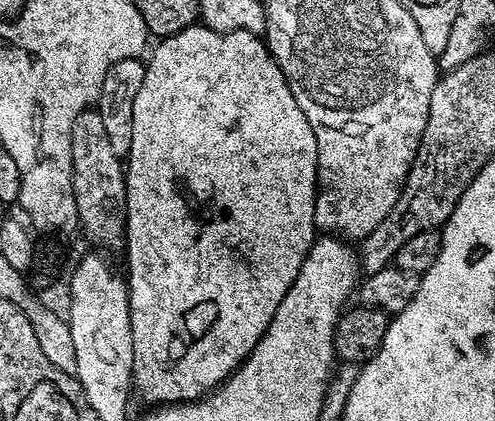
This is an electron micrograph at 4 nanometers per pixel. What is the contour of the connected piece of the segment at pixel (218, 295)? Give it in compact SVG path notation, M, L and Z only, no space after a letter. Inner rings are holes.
M196 24L196 25L194 25L194 26L190 26L190 27L189 27L189 28L185 28L185 29L184 29L184 30L182 30L182 31L181 31L181 32L177 32L177 33L176 33L176 34L174 34L174 36L172 36L172 37L171 37L171 38L165 38L165 39L162 39L162 41L160 41L160 42L159 42L159 43L158 43L158 45L159 45L159 47L157 47L157 48L156 48L156 50L155 50L155 51L153 51L153 50L154 50L154 49L152 49L152 50L151 50L151 51L150 51L150 54L151 54L151 53L152 53L152 54L151 54L151 62L150 62L150 58L149 58L149 61L148 61L148 62L147 62L147 63L146 63L146 67L147 67L147 71L146 71L146 72L145 72L145 84L141 84L141 92L137 92L137 96L136 96L136 97L135 97L135 99L134 99L134 100L133 100L133 144L132 144L132 145L131 145L131 152L130 152L130 155L129 155L129 157L128 157L128 158L127 158L127 159L126 159L126 162L125 162L125 173L126 173L126 175L127 175L127 233L126 233L126 235L125 235L125 251L126 251L126 250L127 250L127 270L128 270L128 272L129 272L129 273L131 273L131 278L130 278L130 277L129 277L129 297L130 297L130 299L131 299L131 335L132 335L132 336L133 336L133 368L132 368L132 369L131 369L131 377L132 377L132 379L133 379L133 386L134 386L134 389L135 389L135 390L136 390L136 391L138 391L138 393L139 393L139 390L140 390L140 392L141 392L141 393L143 393L143 398L144 398L144 400L145 400L145 401L147 401L147 402L155 402L155 403L151 403L151 404L186 404L186 403L188 403L188 402L190 402L190 401L194 401L194 400L195 400L195 399L198 399L198 398L199 398L199 397L200 397L200 396L203 396L203 395L206 395L206 394L207 394L207 393L208 393L208 392L211 392L211 391L214 391L214 390L215 390L215 389L216 389L216 387L218 387L218 386L219 386L219 385L220 385L220 383L222 383L222 382L223 382L223 381L224 381L224 380L226 380L226 379L228 379L228 378L230 378L230 377L231 377L231 375L232 375L232 374L234 374L234 373L235 373L235 371L236 371L236 370L238 370L238 369L239 369L239 367L240 367L240 365L241 365L241 363L242 363L242 361L243 361L243 359L244 359L244 358L246 358L246 357L247 357L247 355L248 355L248 354L250 354L250 353L251 353L251 351L252 351L252 350L254 350L254 349L255 349L255 346L256 346L256 344L258 344L258 342L259 342L259 341L260 341L260 340L262 340L262 339L263 339L263 334L264 334L264 333L265 333L265 332L266 332L266 330L267 330L267 325L269 325L269 323L271 323L271 318L272 318L272 316L273 316L273 315L274 315L274 314L275 314L275 313L276 313L276 312L277 312L277 308L278 308L278 307L279 307L279 305L280 305L280 304L281 304L281 300L282 300L282 299L283 299L283 297L284 297L284 296L285 296L285 292L289 292L289 288L290 288L290 287L291 287L291 286L292 286L292 284L293 284L293 283L295 283L295 277L297 277L297 276L298 276L298 275L299 275L299 269L300 269L300 268L301 268L301 267L303 267L303 262L304 262L304 261L305 261L305 259L306 259L306 258L307 258L307 253L309 253L309 251L310 251L310 250L311 250L311 243L312 243L312 242L314 242L314 241L315 241L315 239L316 239L316 237L317 237L317 231L316 231L316 228L315 228L315 191L316 191L316 189L317 189L317 183L318 183L318 180L319 180L319 177L318 177L318 176L317 176L317 136L316 136L316 135L315 135L315 130L314 130L314 128L312 128L312 126L311 126L311 125L310 125L310 124L309 124L309 120L308 120L308 119L307 119L307 117L306 117L306 116L305 116L305 112L301 112L301 104L297 104L297 100L296 100L296 99L295 99L295 97L294 97L294 96L293 96L293 92L292 92L292 91L291 91L291 89L290 89L290 88L289 88L289 84L288 84L288 83L287 83L287 77L286 77L286 76L284 76L284 75L283 75L283 69L282 69L282 68L281 68L281 67L280 67L280 66L278 66L278 64L277 64L277 63L276 63L276 62L275 62L275 57L274 57L274 56L273 56L273 55L271 55L271 51L270 51L270 50L268 50L268 48L267 48L267 43L266 43L266 41L264 41L264 39L263 39L263 38L262 38L262 37L260 37L260 35L257 35L257 34L250 34L250 32L249 32L249 31L247 31L247 30L234 30L234 31L233 31L233 32L229 32L229 33L228 33L228 34L219 34L219 33L217 33L217 32L216 32L216 30L210 30L210 29L209 29L209 27L208 27L208 26L204 26L204 25L202 25L202 24Z

